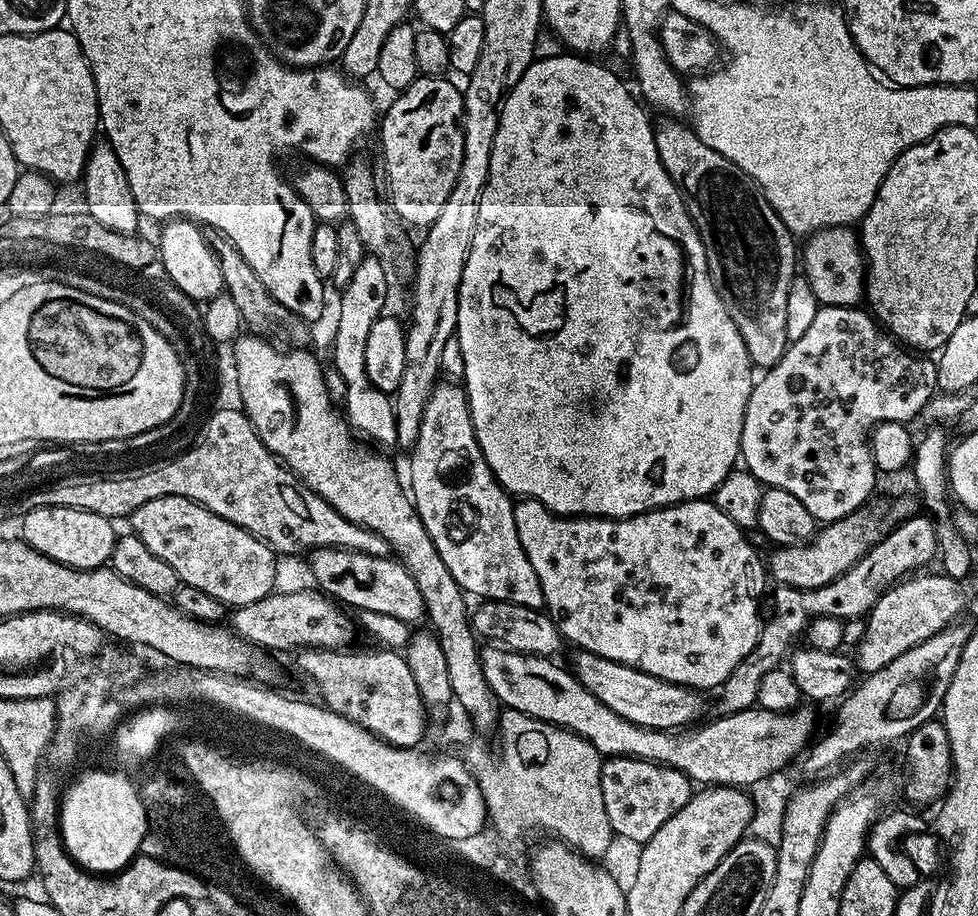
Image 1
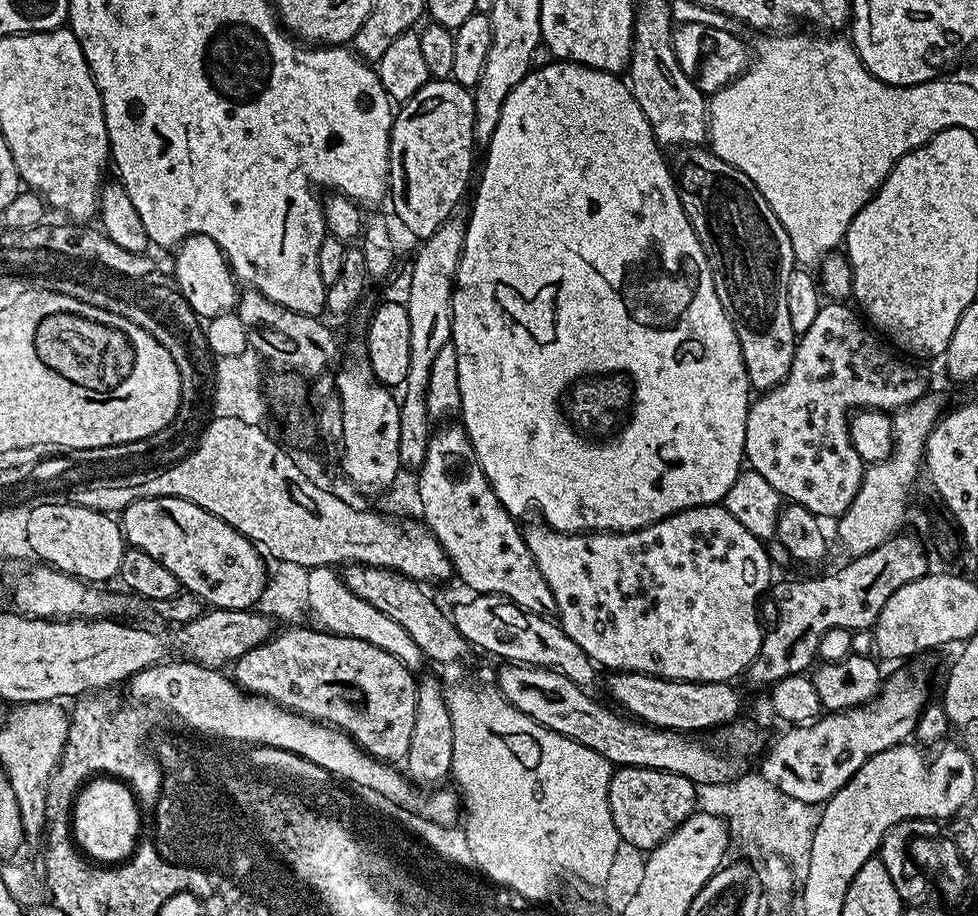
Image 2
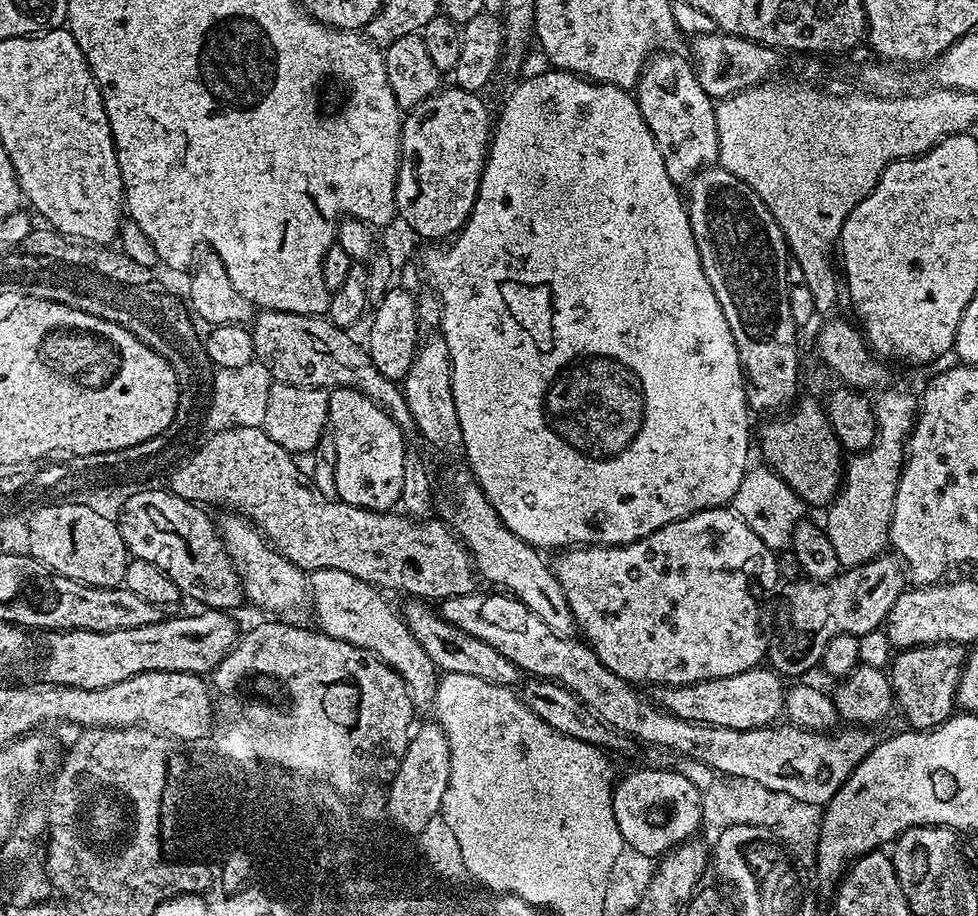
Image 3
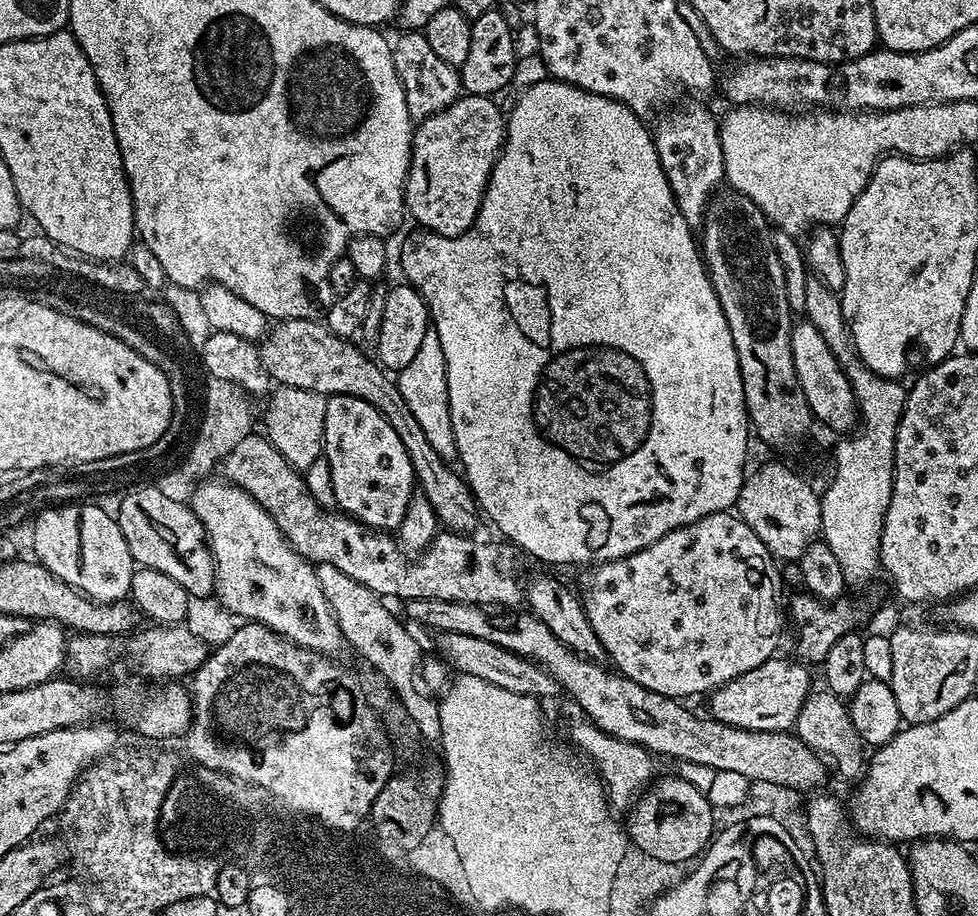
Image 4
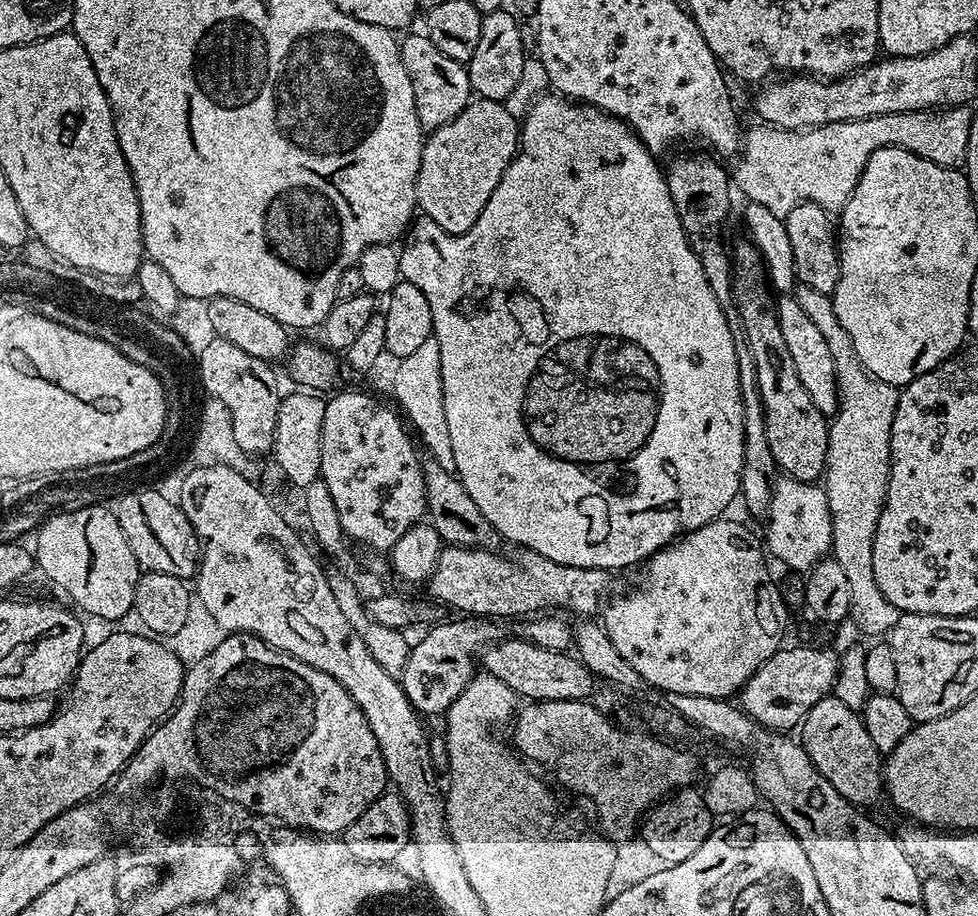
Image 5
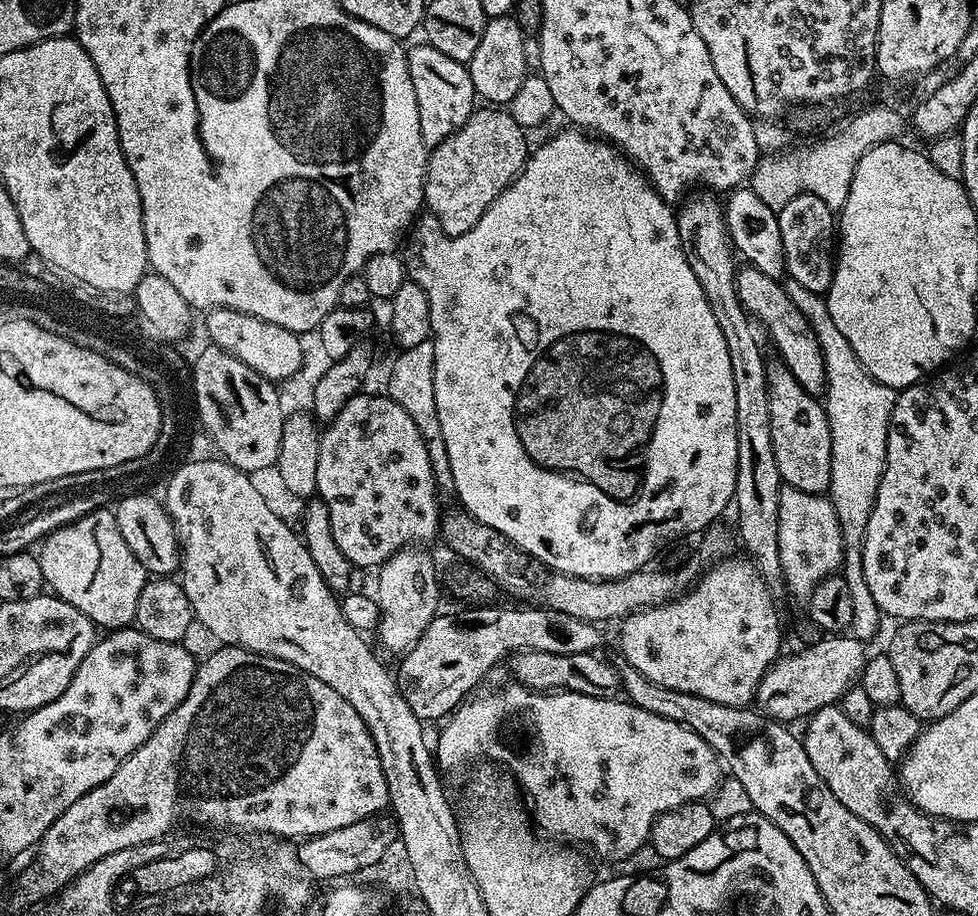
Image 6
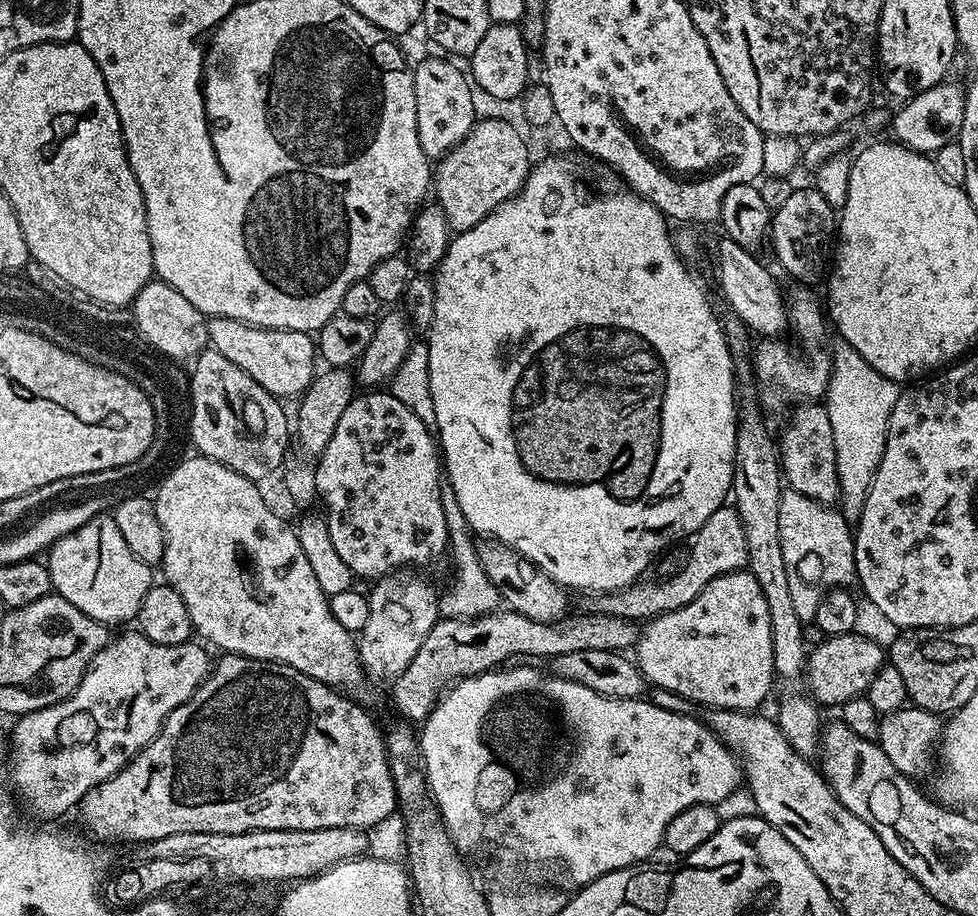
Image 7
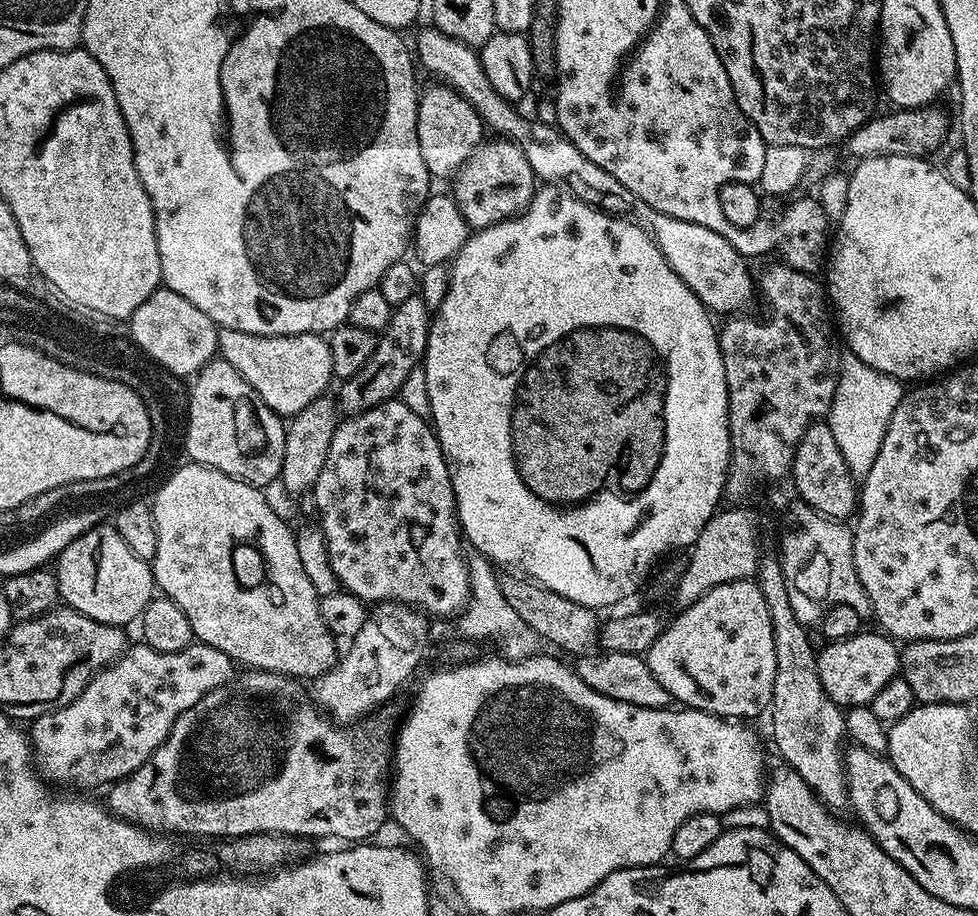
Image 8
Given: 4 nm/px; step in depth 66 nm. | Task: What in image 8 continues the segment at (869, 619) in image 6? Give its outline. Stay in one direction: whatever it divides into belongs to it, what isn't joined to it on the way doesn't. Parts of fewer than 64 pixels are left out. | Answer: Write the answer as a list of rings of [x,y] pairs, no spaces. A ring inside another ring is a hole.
[[[855,358],[841,359],[838,386],[834,390],[834,402],[826,423],[853,476],[863,478],[870,474],[870,466],[874,466],[874,458],[878,458],[878,450],[882,450],[882,438],[886,438],[890,418],[894,418],[894,410],[898,410],[905,391],[903,383],[892,376],[884,376],[874,370],[874,366],[866,366],[866,362]]]

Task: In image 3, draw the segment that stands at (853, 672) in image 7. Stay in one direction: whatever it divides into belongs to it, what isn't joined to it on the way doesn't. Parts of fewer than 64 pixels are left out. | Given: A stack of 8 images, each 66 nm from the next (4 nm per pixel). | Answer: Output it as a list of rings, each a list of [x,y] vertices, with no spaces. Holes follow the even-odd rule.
[[[757,666],[742,674],[710,678],[697,684],[656,686],[651,689],[650,696],[661,708],[683,720],[722,726],[726,730],[750,730],[775,725],[785,715],[785,691],[786,684],[779,673],[768,666]]]

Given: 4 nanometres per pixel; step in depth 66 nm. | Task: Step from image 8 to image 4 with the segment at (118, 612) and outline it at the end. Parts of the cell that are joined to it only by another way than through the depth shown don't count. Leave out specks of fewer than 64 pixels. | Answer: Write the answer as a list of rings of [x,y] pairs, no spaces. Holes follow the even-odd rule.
[[[92,502],[61,503],[59,506],[48,506],[37,511],[34,516],[36,525],[32,528],[32,548],[36,551],[35,559],[55,576],[62,578],[62,582],[78,589],[91,600],[97,600],[99,604],[109,604],[128,596],[134,561],[130,554],[130,546],[126,546],[126,538],[122,538],[122,530],[116,524],[115,515],[96,504],[88,503]]]

